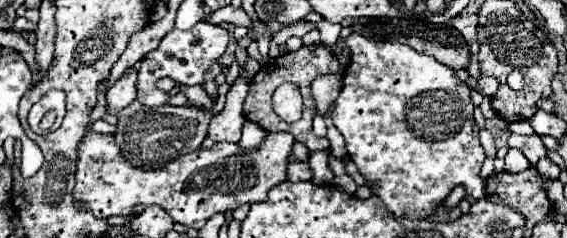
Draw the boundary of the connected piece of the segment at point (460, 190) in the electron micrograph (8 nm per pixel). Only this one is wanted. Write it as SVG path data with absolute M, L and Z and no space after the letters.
M456 186L452 192L447 196L444 201L443 206L445 209L450 209L451 207L456 207L459 202L465 198L466 192L463 186Z

